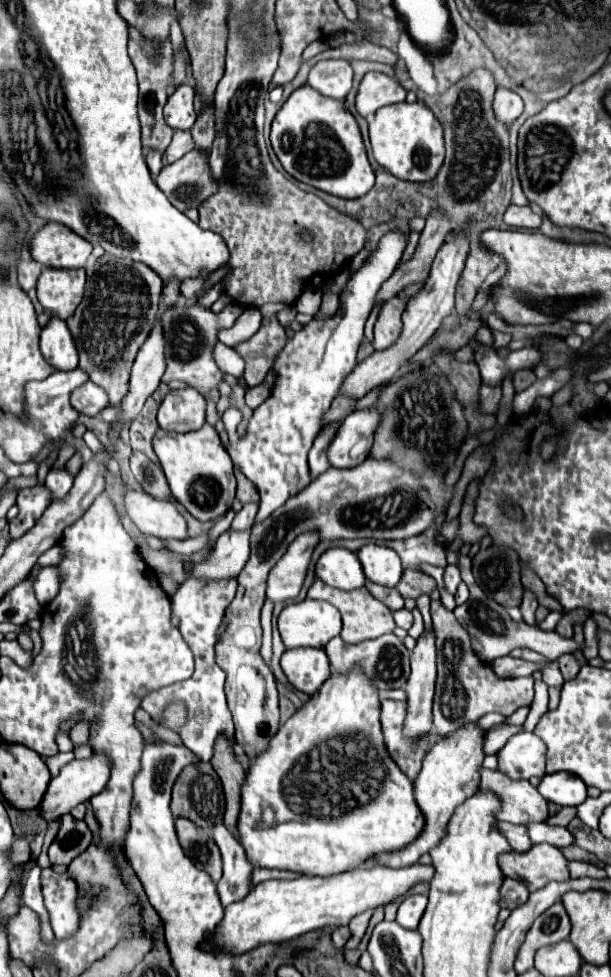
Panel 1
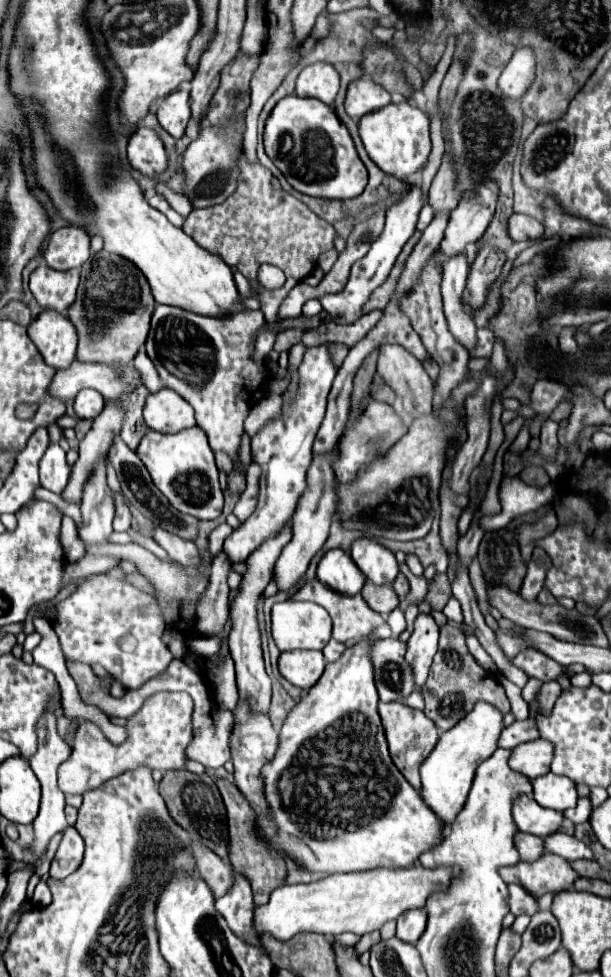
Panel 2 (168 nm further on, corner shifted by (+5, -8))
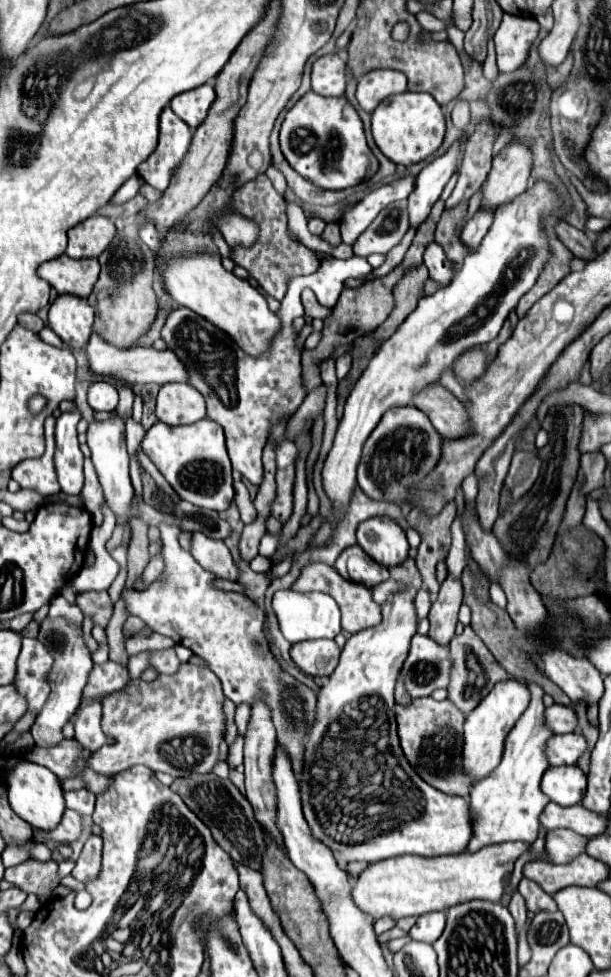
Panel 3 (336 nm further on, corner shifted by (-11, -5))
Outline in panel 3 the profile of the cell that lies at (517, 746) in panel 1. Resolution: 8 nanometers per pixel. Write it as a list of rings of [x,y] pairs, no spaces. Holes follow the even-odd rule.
[[[566,733],[566,735],[552,735],[546,743],[546,759],[552,767],[560,765],[576,765],[578,757],[588,749],[586,737],[580,733]]]

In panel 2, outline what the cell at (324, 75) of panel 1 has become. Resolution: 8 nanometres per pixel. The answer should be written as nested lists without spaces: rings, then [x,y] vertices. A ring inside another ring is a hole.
[[[316,62],[306,66],[296,80],[296,94],[300,98],[318,98],[324,104],[332,104],[340,88],[340,76],[332,64]]]

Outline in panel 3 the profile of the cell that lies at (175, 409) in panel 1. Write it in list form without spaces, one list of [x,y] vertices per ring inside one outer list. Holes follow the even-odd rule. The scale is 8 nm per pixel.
[[[166,383],[158,391],[156,417],[168,425],[190,425],[206,417],[204,397],[188,383]]]

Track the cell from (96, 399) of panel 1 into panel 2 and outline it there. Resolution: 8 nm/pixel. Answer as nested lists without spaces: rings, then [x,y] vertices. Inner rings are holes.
[[[84,390],[78,392],[78,396],[74,398],[74,412],[78,418],[96,418],[104,408],[104,398],[100,396],[100,392],[92,392],[92,390]]]

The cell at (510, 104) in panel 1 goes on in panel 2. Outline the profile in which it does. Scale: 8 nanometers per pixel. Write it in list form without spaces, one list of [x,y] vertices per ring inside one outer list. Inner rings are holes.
[[[518,48],[504,68],[498,84],[506,96],[520,98],[532,84],[536,72],[536,56],[532,48]]]

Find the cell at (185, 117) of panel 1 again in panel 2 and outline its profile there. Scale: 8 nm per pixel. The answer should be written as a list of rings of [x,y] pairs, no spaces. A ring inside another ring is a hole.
[[[176,90],[168,94],[156,110],[160,126],[174,138],[182,138],[190,120],[190,94]]]

